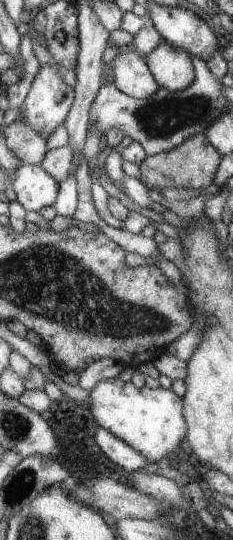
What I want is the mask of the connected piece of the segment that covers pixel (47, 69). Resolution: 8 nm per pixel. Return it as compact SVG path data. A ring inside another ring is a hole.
M56 63L40 67L23 102L26 123L46 140L64 122L75 101L75 89L66 84Z

